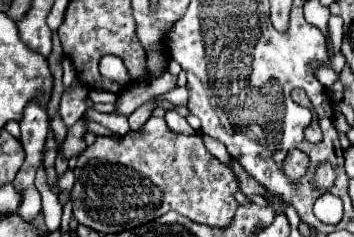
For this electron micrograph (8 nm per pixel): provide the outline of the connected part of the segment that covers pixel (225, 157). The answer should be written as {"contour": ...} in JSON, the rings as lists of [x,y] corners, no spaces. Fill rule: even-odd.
{"contour":[[[196,131],[198,133],[198,137],[204,141],[204,145],[208,147],[208,151],[214,155],[214,157],[218,157],[222,163],[226,163],[226,165],[230,165],[230,155],[228,155],[228,151],[226,151],[226,147],[220,143],[220,141],[216,141],[216,139],[212,139],[212,137],[208,137],[208,135],[200,135],[200,131]]]}

